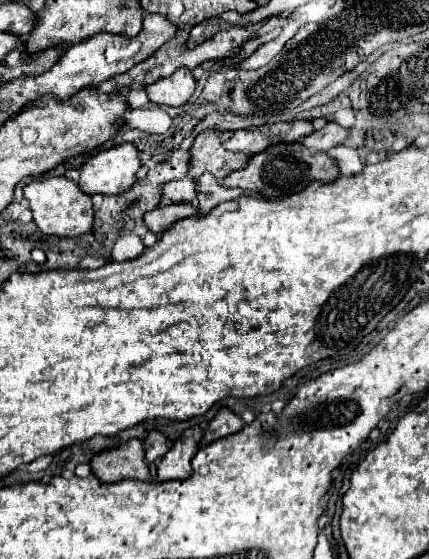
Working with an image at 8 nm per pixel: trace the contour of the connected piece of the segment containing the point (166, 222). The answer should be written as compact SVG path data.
M169 204L169 206L159 206L159 208L151 210L151 212L147 212L145 214L145 224L153 232L165 232L177 220L183 220L183 218L189 218L189 216L197 216L197 214L199 214L199 210L195 206Z

